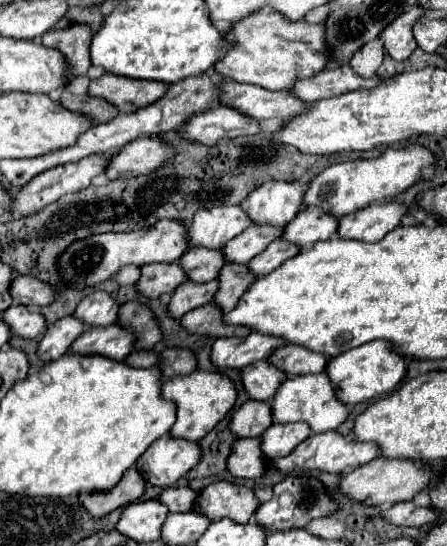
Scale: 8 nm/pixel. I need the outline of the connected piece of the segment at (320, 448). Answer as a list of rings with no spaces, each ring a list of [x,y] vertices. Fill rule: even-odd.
[[[336,431],[330,433],[320,433],[320,435],[310,435],[306,441],[302,441],[290,455],[278,459],[276,469],[282,475],[292,475],[296,471],[326,471],[326,473],[348,473],[372,459],[378,457],[378,447],[372,443],[354,443],[348,437],[338,435]]]

